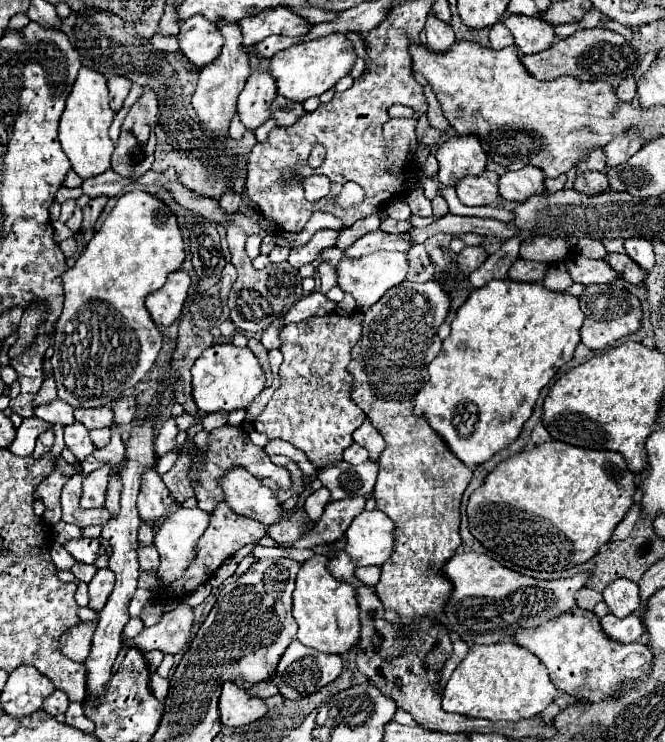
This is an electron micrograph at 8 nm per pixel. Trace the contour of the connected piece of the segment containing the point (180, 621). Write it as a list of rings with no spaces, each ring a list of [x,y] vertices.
[[[185,603],[179,605],[179,609],[165,613],[163,619],[153,625],[145,627],[135,639],[128,642],[122,635],[122,645],[141,647],[141,649],[159,649],[165,655],[177,655],[189,645],[193,625],[193,609]]]

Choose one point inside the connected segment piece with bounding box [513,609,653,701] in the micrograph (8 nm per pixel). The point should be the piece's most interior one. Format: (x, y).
(582, 661)

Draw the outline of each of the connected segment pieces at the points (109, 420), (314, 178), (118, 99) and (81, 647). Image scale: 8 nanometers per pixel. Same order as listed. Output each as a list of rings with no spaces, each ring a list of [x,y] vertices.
[[[99,407],[99,409],[77,409],[75,419],[83,423],[87,429],[101,429],[101,427],[111,427],[113,425],[113,413],[109,407]]]
[[[311,175],[311,177],[305,177],[303,181],[303,191],[305,191],[305,197],[309,201],[315,201],[315,199],[321,199],[329,193],[329,179],[323,177],[323,175]]]
[[[109,77],[107,87],[109,87],[109,103],[115,111],[119,111],[123,107],[123,101],[125,101],[129,89],[131,89],[131,81],[125,77]]]
[[[85,621],[67,629],[61,635],[61,651],[73,661],[83,663],[85,657],[89,655],[89,645],[91,645],[95,627],[97,627],[97,621]]]

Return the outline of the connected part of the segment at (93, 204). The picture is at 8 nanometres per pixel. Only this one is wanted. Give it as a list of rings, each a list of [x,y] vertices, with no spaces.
[[[97,197],[97,199],[91,199],[85,207],[83,207],[83,227],[81,227],[81,233],[89,227],[95,225],[95,221],[99,219],[103,207],[107,203],[107,197]]]

